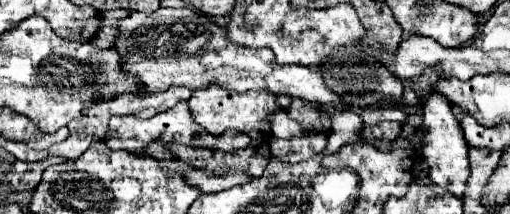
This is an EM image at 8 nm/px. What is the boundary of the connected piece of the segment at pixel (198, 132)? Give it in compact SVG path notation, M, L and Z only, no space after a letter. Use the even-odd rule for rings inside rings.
M177 102L177 106L169 108L167 112L161 112L149 120L141 120L137 116L111 116L109 120L109 130L103 138L107 142L107 146L111 150L127 150L133 154L143 156L145 146L149 142L155 140L185 140L187 146L205 146L205 148L219 148L225 152L231 150L239 150L239 148L247 148L251 144L251 138L247 134L241 134L237 130L229 130L229 134L219 134L217 138L213 138L213 134L205 134L205 130L201 130L201 126L197 126L197 122L193 122L191 110L187 106L187 102Z

